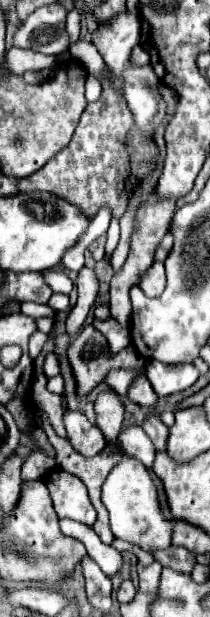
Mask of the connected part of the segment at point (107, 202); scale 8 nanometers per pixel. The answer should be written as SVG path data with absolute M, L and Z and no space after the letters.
M106 68L100 84L102 96L86 106L70 144L52 156L38 172L18 180L20 192L46 190L74 204L84 216L88 216L88 220L92 220L102 206L110 208L112 218L122 218L132 194L140 188L142 180L156 170L160 160L154 134L144 136L134 124L134 116L124 100L124 84L120 76L114 76L114 72Z

